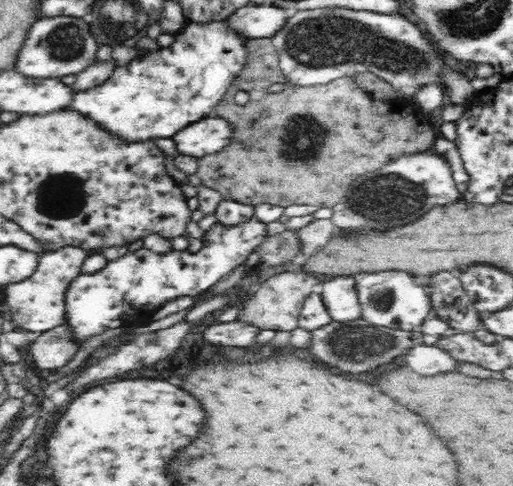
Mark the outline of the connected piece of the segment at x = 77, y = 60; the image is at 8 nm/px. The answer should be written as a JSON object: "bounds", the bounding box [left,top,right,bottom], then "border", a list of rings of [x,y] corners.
{"bounds":[16,16,99,79],"border":[[[76,16],[52,17],[52,19],[38,19],[30,25],[24,45],[16,55],[16,71],[24,77],[32,79],[56,79],[66,75],[76,75],[84,71],[89,65],[96,63],[96,53],[99,49],[89,30],[89,24]]]}

